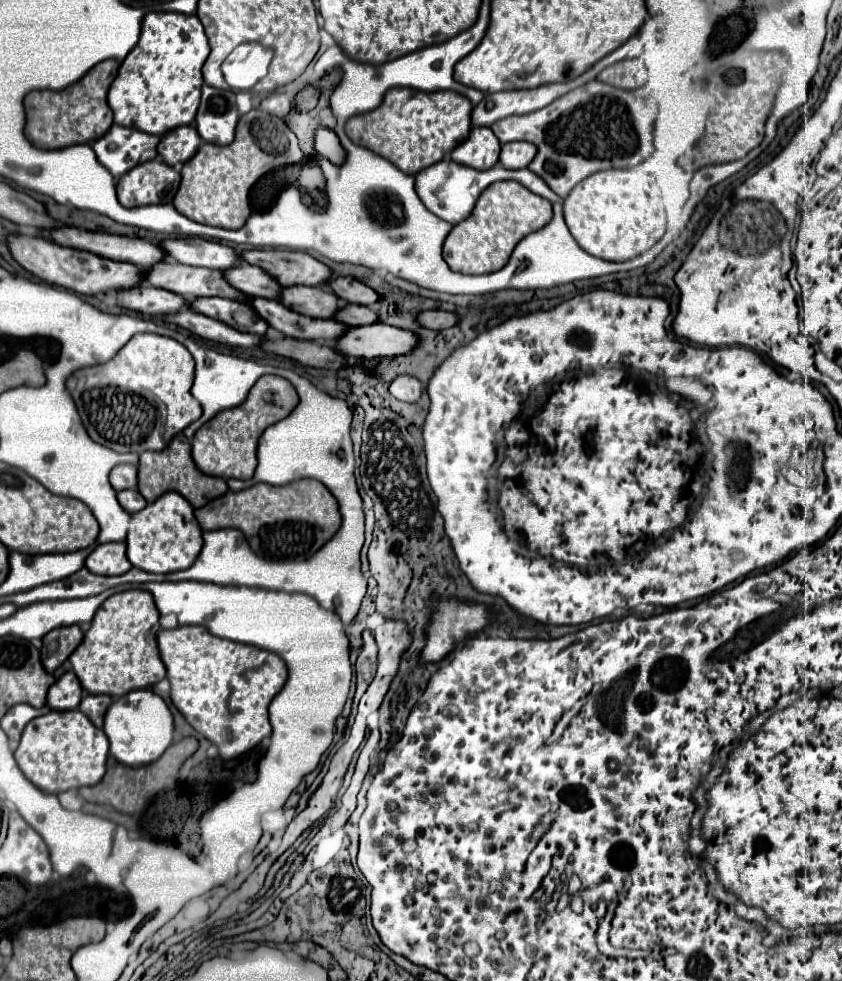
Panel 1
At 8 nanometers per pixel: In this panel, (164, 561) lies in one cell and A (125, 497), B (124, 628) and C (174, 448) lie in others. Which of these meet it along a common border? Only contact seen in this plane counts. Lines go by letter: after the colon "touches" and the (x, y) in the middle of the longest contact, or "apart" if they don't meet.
A: touches (140, 509)
B: apart
C: touches (176, 493)

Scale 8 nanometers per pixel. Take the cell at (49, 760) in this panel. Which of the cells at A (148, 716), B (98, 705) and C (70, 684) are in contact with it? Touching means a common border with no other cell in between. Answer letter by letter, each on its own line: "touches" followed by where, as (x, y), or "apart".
A: touches (108, 740)
B: touches (89, 719)
C: touches (64, 710)

